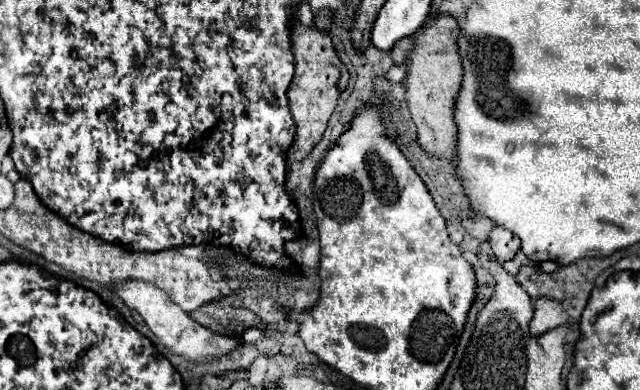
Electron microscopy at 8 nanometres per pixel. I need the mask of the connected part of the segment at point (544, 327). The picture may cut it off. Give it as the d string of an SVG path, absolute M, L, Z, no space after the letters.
M540 297L534 305L534 317L530 321L532 335L544 335L560 325L564 325L570 317L566 315L560 301L550 297Z

